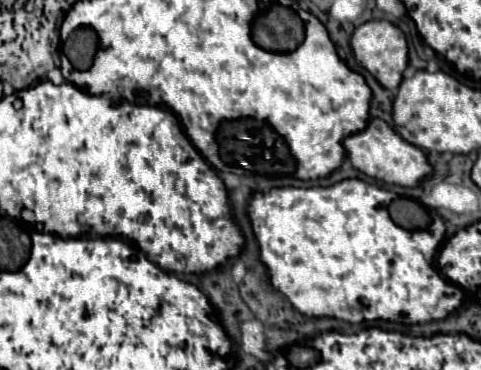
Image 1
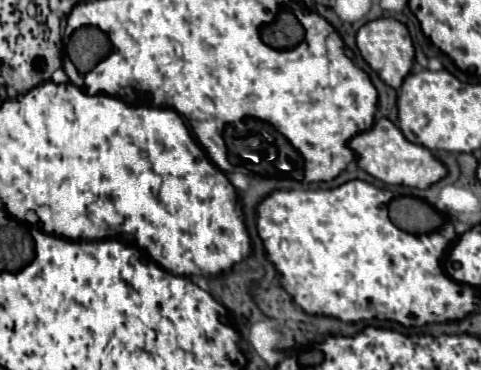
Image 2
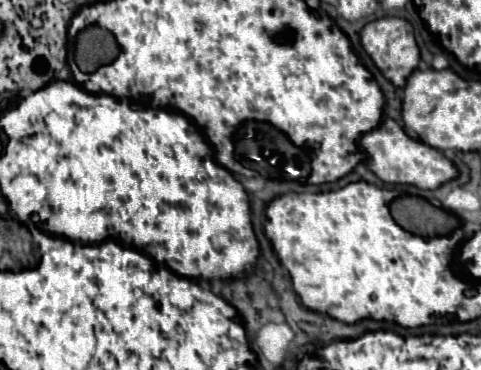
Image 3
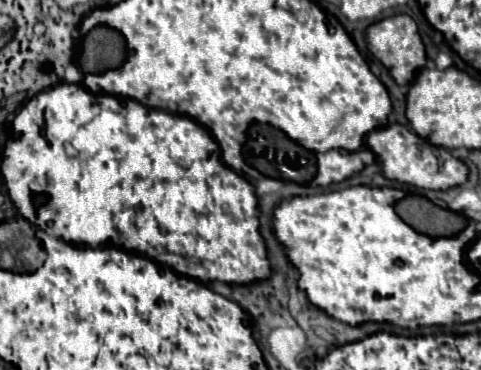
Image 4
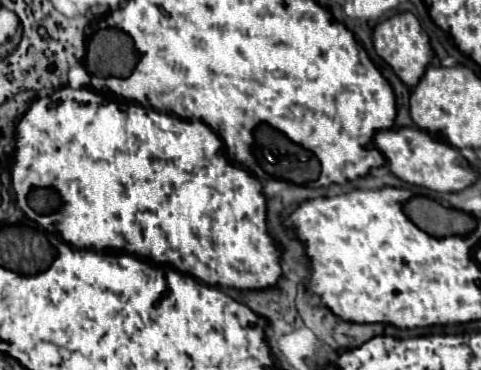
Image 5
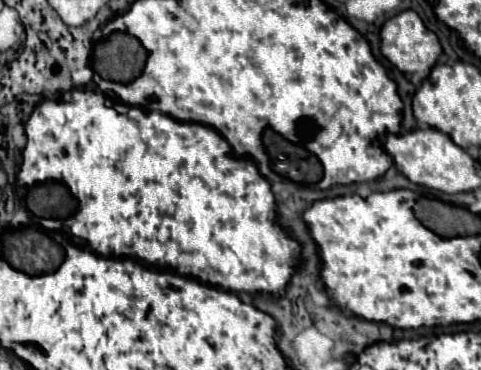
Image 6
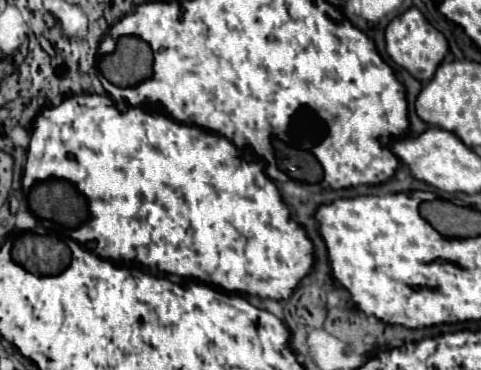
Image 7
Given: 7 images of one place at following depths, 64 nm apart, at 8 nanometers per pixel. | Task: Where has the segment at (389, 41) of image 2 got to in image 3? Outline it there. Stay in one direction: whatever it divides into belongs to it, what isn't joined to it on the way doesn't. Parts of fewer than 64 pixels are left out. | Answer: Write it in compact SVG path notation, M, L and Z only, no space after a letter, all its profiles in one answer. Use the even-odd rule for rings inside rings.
M380 18L374 22L368 22L360 32L360 44L366 50L366 54L372 58L376 68L398 88L406 84L406 78L420 62L420 50L412 34L412 26L402 18Z

